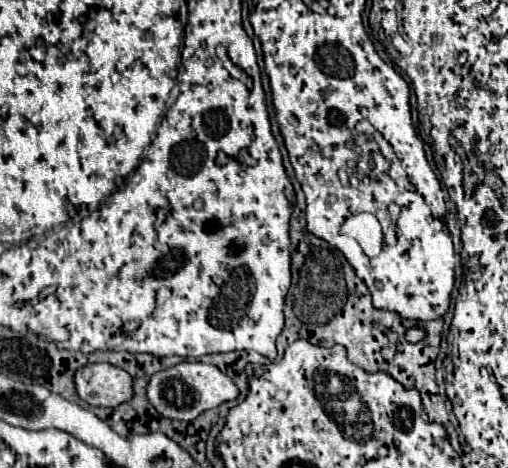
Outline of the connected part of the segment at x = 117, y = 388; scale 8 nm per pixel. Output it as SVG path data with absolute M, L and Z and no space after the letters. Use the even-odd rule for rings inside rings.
M94 363L78 369L74 383L80 399L94 407L118 407L134 397L132 377L110 363Z

